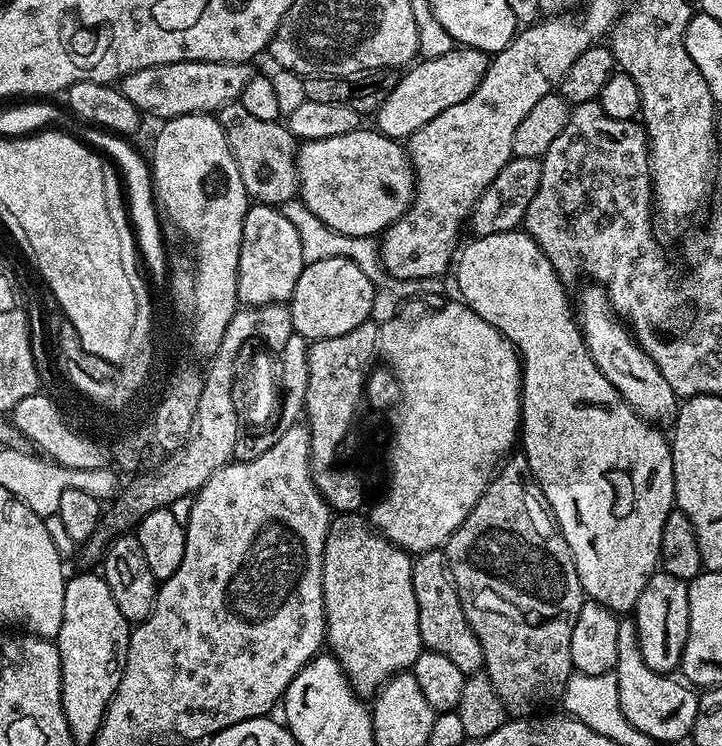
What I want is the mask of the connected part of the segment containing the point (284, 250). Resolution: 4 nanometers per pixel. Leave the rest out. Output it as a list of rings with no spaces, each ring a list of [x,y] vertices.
[[[253,203],[249,207],[246,218],[242,222],[242,246],[240,247],[240,253],[238,254],[238,301],[241,305],[248,308],[261,308],[267,304],[282,304],[292,299],[294,294],[294,286],[298,286],[298,278],[302,274],[304,269],[304,259],[302,258],[302,241],[298,239],[298,230],[292,225],[289,220],[281,214],[279,207],[271,204],[257,204]]]

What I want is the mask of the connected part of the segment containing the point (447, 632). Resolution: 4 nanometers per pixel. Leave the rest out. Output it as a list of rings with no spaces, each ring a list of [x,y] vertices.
[[[443,551],[419,553],[412,561],[414,598],[418,598],[418,634],[422,634],[424,648],[430,652],[446,654],[458,670],[465,674],[476,674],[484,667],[482,642],[470,628],[462,602],[456,593],[452,575],[448,572],[448,561]]]

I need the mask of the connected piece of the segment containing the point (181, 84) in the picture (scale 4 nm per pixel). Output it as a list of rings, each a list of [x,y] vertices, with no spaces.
[[[187,60],[170,62],[162,66],[150,66],[146,70],[134,70],[124,77],[122,90],[141,114],[148,113],[161,122],[191,112],[219,113],[226,105],[239,101],[246,82],[254,75],[251,63],[206,62]]]

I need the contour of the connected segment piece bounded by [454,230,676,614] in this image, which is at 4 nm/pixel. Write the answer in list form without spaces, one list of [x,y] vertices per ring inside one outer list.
[[[523,230],[503,232],[502,234],[490,234],[489,236],[477,236],[469,239],[468,248],[461,247],[458,259],[454,264],[456,272],[456,288],[460,291],[459,299],[468,305],[478,318],[490,322],[500,331],[507,340],[512,343],[522,357],[522,371],[520,374],[520,431],[519,439],[524,440],[522,455],[528,461],[530,470],[538,482],[538,486],[544,495],[544,501],[548,509],[552,511],[552,517],[564,535],[566,546],[570,546],[570,554],[574,558],[574,566],[578,570],[580,584],[584,588],[585,597],[593,604],[601,604],[617,614],[628,614],[633,611],[642,594],[646,590],[646,582],[650,582],[652,575],[658,571],[660,562],[660,547],[662,546],[662,526],[666,526],[666,518],[674,511],[676,495],[674,494],[674,466],[672,465],[672,445],[669,437],[659,432],[659,427],[653,426],[649,421],[639,416],[633,408],[626,403],[606,382],[606,374],[594,366],[594,358],[590,358],[588,347],[584,341],[584,335],[580,332],[579,323],[574,319],[574,308],[568,305],[568,296],[564,293],[565,281],[550,266],[546,254],[534,242],[534,238]]]

